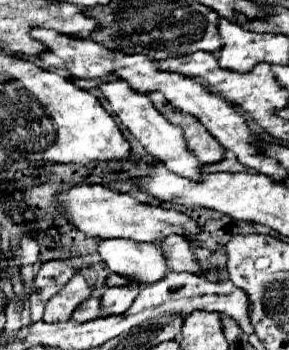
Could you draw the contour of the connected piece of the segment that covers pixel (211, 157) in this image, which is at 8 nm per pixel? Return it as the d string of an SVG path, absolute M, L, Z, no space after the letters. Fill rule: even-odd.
M169 106L169 112L165 112L165 116L169 118L169 122L183 128L189 150L193 150L193 154L203 164L217 164L217 162L225 160L223 146L207 132L207 128L203 124L199 124L199 120L193 120L193 116L183 114L183 112L173 112L171 106Z

